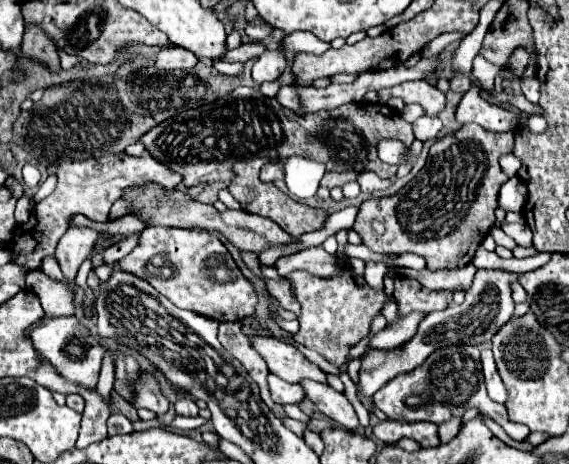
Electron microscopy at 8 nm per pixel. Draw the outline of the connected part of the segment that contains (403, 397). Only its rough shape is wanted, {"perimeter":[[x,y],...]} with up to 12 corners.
{"perimeter":[[479,347],[437,349],[373,395],[389,419],[443,423],[475,407],[523,441],[485,393]]}

